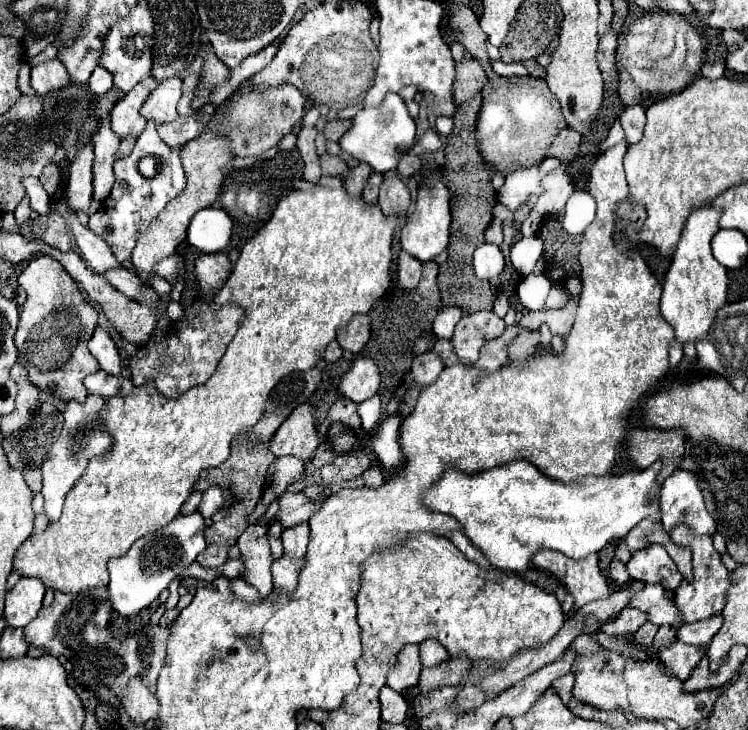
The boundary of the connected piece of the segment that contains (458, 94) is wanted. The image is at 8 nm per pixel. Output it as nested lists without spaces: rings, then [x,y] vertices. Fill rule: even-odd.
[[[463,58],[455,64],[455,82],[453,82],[453,100],[463,104],[483,90],[487,76],[481,64],[475,58]]]

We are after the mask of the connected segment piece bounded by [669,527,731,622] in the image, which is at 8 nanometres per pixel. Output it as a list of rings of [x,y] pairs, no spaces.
[[[674,527],[669,535],[675,544],[691,548],[693,552],[693,582],[681,584],[675,590],[675,598],[673,598],[675,606],[683,614],[683,620],[699,622],[703,618],[719,614],[727,600],[727,588],[731,586],[731,578],[729,578],[729,570],[721,562],[721,554],[713,548],[713,536],[696,536],[684,527]]]

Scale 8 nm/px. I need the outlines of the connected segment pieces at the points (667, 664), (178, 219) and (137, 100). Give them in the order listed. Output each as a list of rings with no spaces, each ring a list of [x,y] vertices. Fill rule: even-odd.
[[[675,640],[671,646],[661,650],[657,656],[665,668],[665,674],[677,676],[679,680],[687,680],[693,668],[697,666],[697,662],[705,656],[705,648],[689,646],[689,644]]]
[[[213,124],[197,140],[191,140],[181,148],[181,164],[183,164],[183,170],[185,170],[187,186],[179,196],[175,196],[163,208],[163,212],[155,220],[151,220],[151,224],[143,232],[139,232],[139,240],[137,240],[137,246],[133,248],[133,258],[131,258],[133,268],[137,268],[139,274],[151,274],[153,272],[151,268],[159,260],[177,252],[177,246],[187,236],[187,226],[189,226],[193,214],[215,202],[215,198],[221,190],[221,184],[223,184],[225,172],[231,168],[231,160],[233,160],[233,156],[231,156],[229,140],[215,136]]]
[[[137,84],[129,94],[125,94],[119,104],[111,110],[111,128],[119,140],[123,138],[139,138],[139,132],[143,132],[147,120],[139,114],[141,104],[149,96],[149,90],[143,84]]]

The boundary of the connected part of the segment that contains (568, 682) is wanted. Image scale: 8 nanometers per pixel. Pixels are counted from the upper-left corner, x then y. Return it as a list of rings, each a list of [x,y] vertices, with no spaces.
[[[569,672],[569,674],[565,674],[563,678],[559,678],[559,680],[555,680],[555,684],[551,684],[551,688],[555,690],[555,694],[567,704],[573,696],[571,696],[571,690],[573,690],[573,682],[575,682],[575,676]]]

